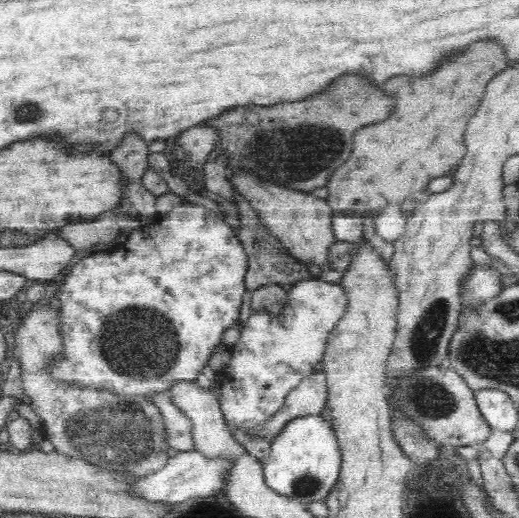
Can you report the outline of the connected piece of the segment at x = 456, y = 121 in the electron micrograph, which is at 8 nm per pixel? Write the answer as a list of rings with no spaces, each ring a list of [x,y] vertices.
[[[477,46],[477,50],[469,54],[469,58],[461,58],[461,62],[445,66],[445,70],[437,74],[437,78],[391,78],[389,82],[385,82],[385,86],[382,86],[383,92],[395,98],[395,110],[387,120],[355,131],[351,158],[331,174],[326,184],[329,190],[326,201],[331,208],[335,208],[332,211],[359,217],[376,217],[383,206],[400,205],[413,194],[423,192],[431,178],[452,174],[451,168],[459,164],[459,160],[465,156],[465,126],[469,118],[477,112],[487,82],[499,72],[501,54],[497,54],[493,46]]]

